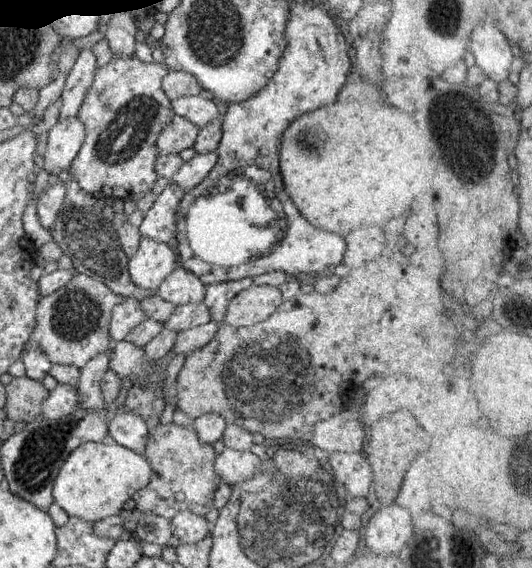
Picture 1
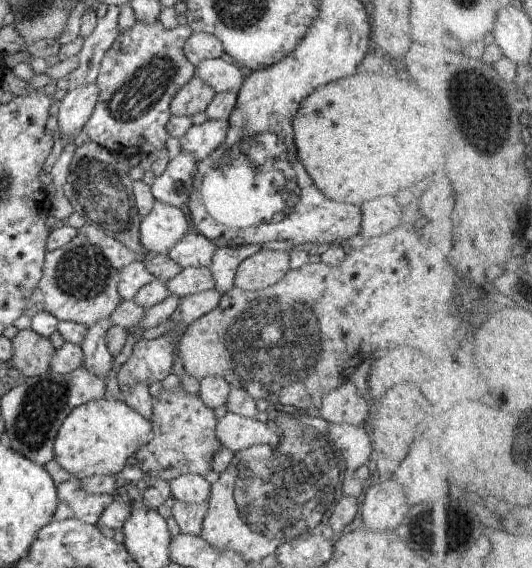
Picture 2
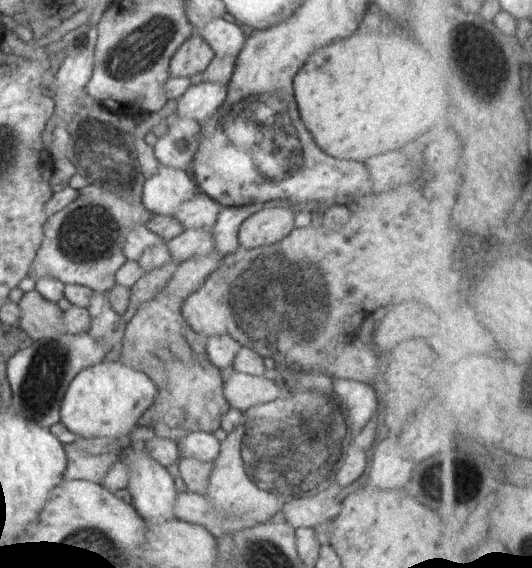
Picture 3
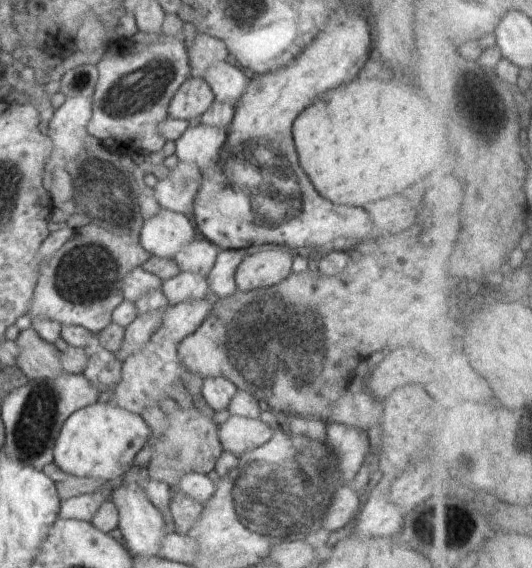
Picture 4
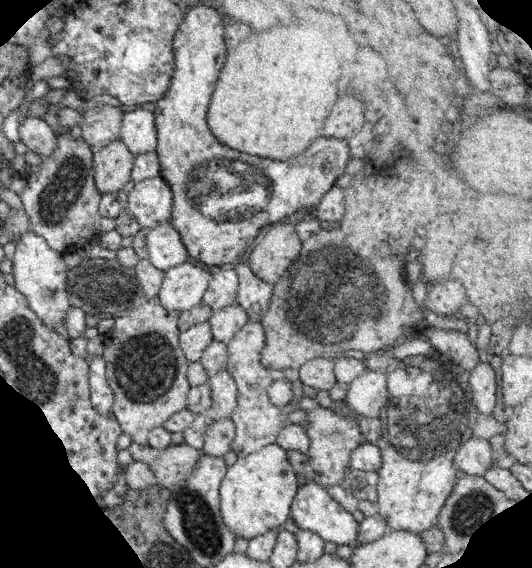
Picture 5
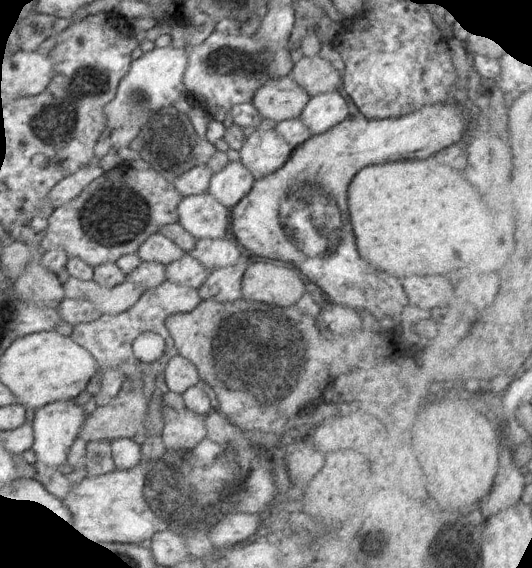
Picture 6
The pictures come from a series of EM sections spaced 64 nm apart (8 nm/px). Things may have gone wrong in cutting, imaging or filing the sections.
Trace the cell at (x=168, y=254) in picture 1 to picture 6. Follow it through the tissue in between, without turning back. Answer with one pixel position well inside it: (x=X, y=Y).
(x=204, y=218)

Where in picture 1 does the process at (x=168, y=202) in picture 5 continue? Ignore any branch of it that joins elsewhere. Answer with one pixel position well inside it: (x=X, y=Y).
(x=193, y=172)

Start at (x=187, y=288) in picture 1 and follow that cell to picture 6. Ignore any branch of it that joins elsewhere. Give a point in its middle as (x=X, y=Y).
(x=211, y=256)

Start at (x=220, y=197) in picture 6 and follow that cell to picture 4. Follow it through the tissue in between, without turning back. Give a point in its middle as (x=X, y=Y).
(x=178, y=193)

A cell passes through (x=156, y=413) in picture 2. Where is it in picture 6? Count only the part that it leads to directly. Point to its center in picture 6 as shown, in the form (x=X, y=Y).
(x=125, y=417)

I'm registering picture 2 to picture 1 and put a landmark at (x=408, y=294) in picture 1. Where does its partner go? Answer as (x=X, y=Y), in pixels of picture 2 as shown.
(x=416, y=267)

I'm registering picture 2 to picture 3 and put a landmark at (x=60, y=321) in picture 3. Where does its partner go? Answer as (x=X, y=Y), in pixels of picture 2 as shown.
(x=55, y=360)

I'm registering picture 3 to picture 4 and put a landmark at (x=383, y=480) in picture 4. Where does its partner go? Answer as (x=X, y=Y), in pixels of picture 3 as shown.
(x=390, y=435)

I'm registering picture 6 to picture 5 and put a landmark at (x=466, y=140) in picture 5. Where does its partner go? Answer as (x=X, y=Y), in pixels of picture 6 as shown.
(x=454, y=410)

